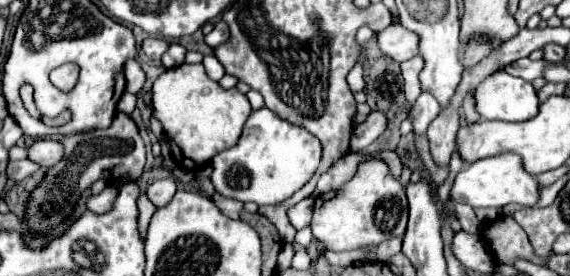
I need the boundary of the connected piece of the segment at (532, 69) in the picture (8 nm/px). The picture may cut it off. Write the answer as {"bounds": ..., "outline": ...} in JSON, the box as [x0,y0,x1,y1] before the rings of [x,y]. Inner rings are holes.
{"bounds":[504,57,548,81],"outline":[[[526,57],[526,59],[518,59],[518,61],[510,63],[510,65],[506,65],[504,71],[514,75],[514,77],[522,77],[524,81],[534,81],[536,77],[542,77],[542,71],[544,71],[546,65],[548,65],[548,61],[544,61],[544,59],[530,61]]]}

